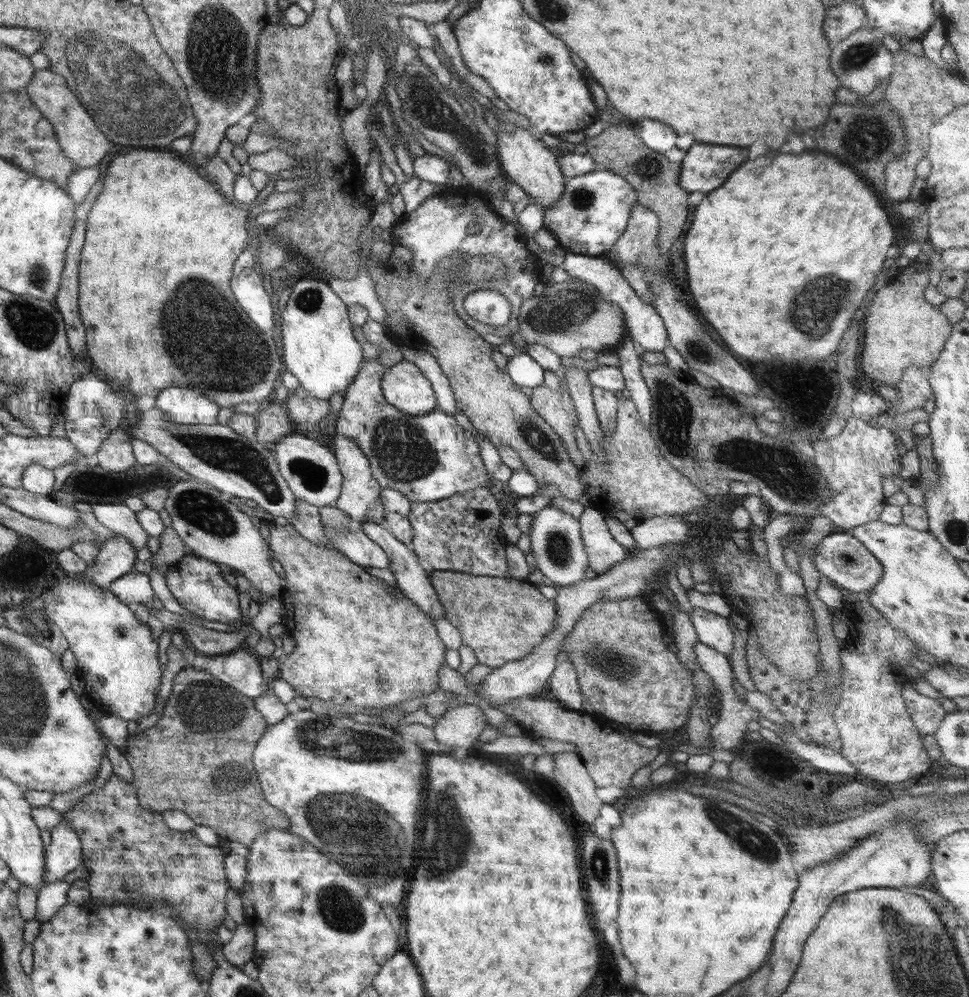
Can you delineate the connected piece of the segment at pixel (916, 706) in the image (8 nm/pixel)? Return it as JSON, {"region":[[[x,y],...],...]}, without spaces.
{"region":[[[905,680],[901,686],[900,694],[906,701],[906,709],[910,713],[910,718],[913,720],[916,730],[920,734],[934,734],[937,726],[940,726],[941,720],[946,716],[942,704],[936,699],[919,694],[912,682]]]}

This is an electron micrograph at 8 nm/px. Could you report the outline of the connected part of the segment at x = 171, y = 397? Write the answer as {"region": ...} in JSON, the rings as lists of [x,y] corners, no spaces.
{"region":[[[171,386],[159,392],[155,405],[160,407],[168,420],[180,424],[209,424],[218,422],[220,404],[208,395],[193,388]]]}

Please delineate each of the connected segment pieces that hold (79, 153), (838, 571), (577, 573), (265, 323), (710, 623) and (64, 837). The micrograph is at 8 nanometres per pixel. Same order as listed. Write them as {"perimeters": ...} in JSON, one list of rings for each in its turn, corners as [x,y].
{"perimeters":[[[[50,68],[36,70],[36,75],[25,90],[32,102],[35,102],[36,108],[39,108],[40,113],[55,126],[60,147],[64,149],[64,157],[70,159],[77,168],[90,168],[105,163],[116,152],[124,149],[124,146],[118,146],[117,143],[112,142],[99,129],[90,112],[75,96],[75,92],[72,92],[72,88],[67,85],[67,79],[60,76],[60,73]]],[[[850,531],[825,536],[812,552],[803,552],[802,537],[802,532],[796,532],[789,540],[794,544],[800,559],[816,565],[816,571],[822,575],[822,579],[832,582],[838,589],[849,593],[868,593],[882,578],[882,566],[878,559],[857,538],[854,538]]],[[[550,504],[534,514],[533,522],[528,535],[537,570],[558,587],[574,586],[588,580],[586,570],[590,568],[590,562],[582,542],[579,520]]],[[[252,250],[243,252],[234,268],[234,280],[232,280],[232,292],[236,292],[236,300],[239,305],[252,316],[254,324],[260,330],[270,330],[274,326],[274,310],[268,292],[262,286],[262,274],[258,278],[256,272],[256,258]]],[[[697,605],[690,613],[690,620],[696,629],[697,641],[730,656],[734,648],[734,634],[728,617],[703,610]]],[[[62,819],[51,831],[50,846],[45,854],[45,884],[62,881],[62,877],[83,864],[82,844],[74,827]]]]}

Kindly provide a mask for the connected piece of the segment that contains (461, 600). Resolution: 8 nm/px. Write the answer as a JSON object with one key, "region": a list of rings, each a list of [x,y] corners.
{"region":[[[430,569],[428,579],[440,599],[445,618],[456,626],[463,644],[472,648],[480,664],[486,664],[495,669],[508,661],[522,660],[528,653],[540,646],[544,638],[554,630],[554,620],[557,617],[556,603],[554,600],[546,599],[530,582]]]}

